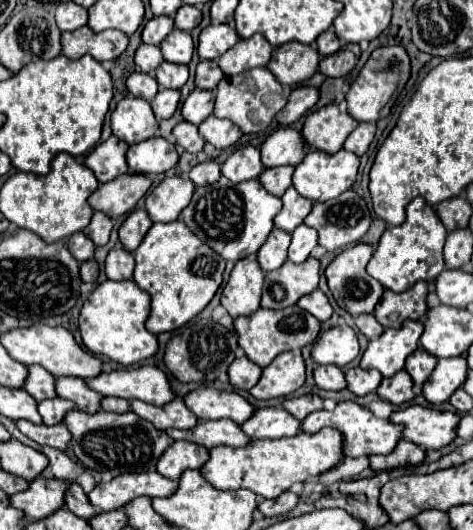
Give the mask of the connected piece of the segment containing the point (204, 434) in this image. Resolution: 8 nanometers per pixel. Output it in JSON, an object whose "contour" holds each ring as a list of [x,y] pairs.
{"contour":[[[206,420],[196,424],[192,430],[168,430],[174,440],[188,440],[204,444],[208,450],[214,446],[232,446],[240,448],[250,442],[250,438],[240,430],[240,424],[232,420]]]}

